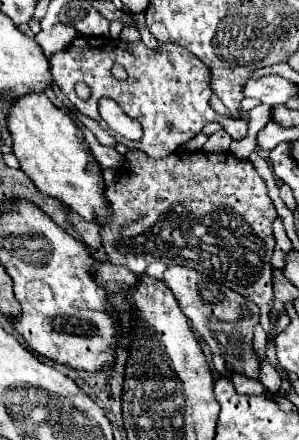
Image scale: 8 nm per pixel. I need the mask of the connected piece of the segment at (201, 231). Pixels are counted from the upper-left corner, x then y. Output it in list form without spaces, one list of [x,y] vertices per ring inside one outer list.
[[[130,149],[124,163],[116,171],[116,183],[106,187],[106,199],[112,209],[110,219],[102,223],[102,247],[112,265],[122,265],[134,275],[142,275],[154,261],[166,265],[184,265],[202,275],[210,275],[218,283],[234,289],[242,297],[260,307],[264,329],[270,329],[270,309],[274,305],[272,293],[272,267],[270,257],[274,251],[272,223],[278,217],[272,199],[266,193],[264,179],[256,173],[248,159],[238,159],[232,153],[172,153],[164,159],[152,159],[142,151]]]

